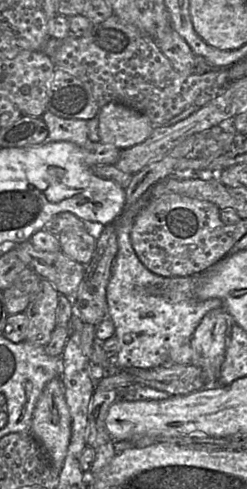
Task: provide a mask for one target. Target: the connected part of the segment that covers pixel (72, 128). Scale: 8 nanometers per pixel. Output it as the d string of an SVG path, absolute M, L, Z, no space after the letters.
M48 110L41 118L48 128L48 141L66 141L82 147L89 140L89 121L61 118Z

